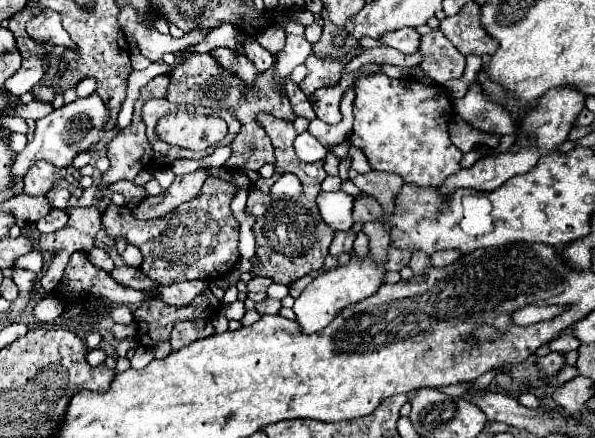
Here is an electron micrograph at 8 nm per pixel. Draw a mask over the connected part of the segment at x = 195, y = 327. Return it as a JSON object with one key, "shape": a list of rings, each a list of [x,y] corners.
{"shape":[[[204,319],[182,321],[182,323],[176,323],[172,337],[170,337],[170,343],[172,343],[172,349],[178,351],[178,349],[186,347],[188,343],[198,341],[202,337],[208,337],[212,333],[214,333],[214,327],[210,325],[210,321],[204,321]]]}

